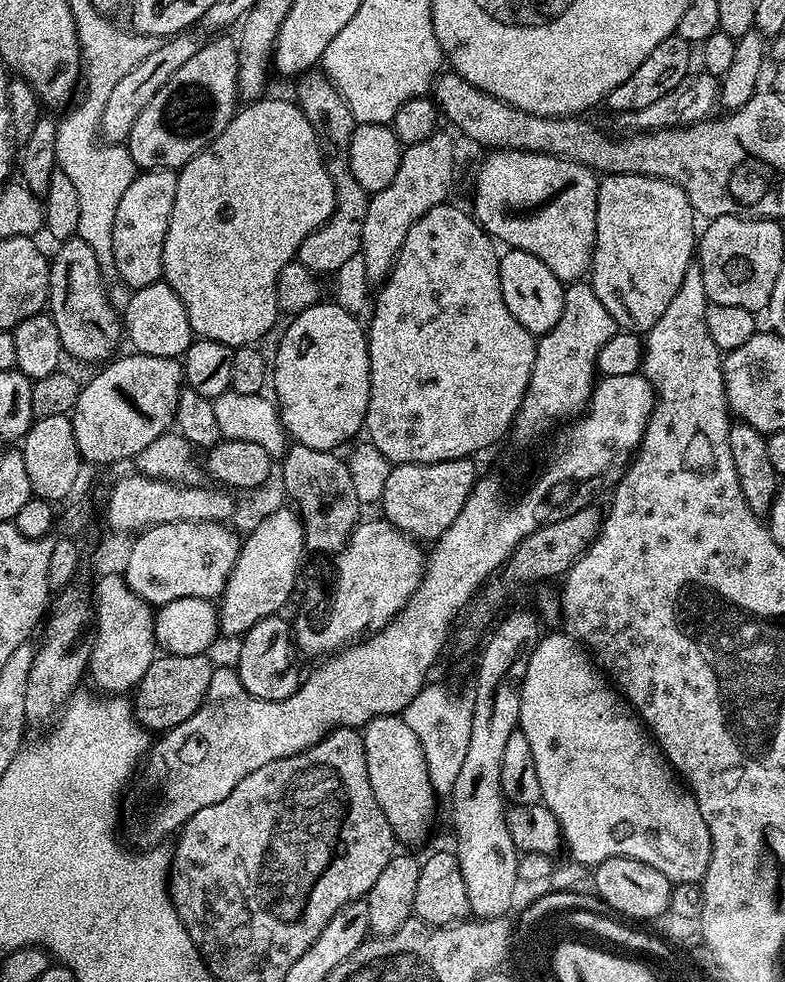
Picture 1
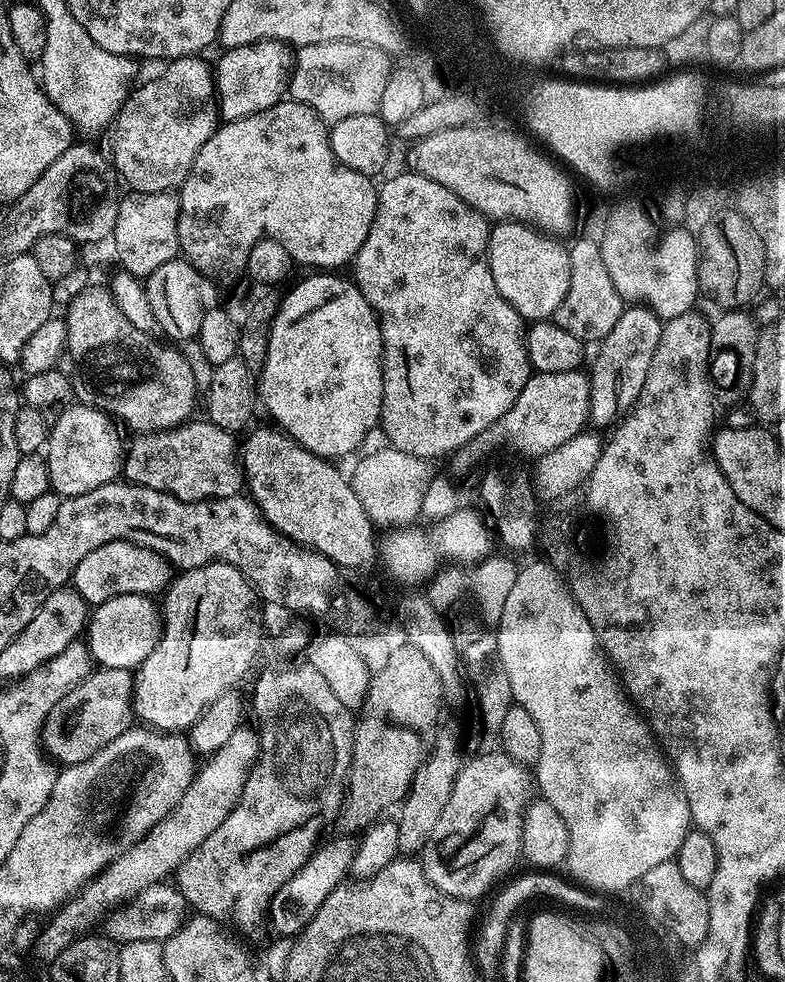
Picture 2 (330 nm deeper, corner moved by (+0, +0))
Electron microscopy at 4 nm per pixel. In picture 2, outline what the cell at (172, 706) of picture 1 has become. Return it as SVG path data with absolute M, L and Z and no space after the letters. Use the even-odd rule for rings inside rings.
M101 668L88 673L50 714L40 731L40 742L43 751L57 765L67 766L81 764L86 758L94 758L102 746L110 746L118 734L133 727L134 713L132 710L133 673L126 668Z

